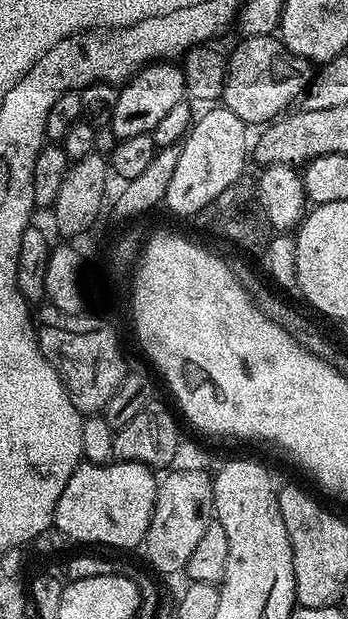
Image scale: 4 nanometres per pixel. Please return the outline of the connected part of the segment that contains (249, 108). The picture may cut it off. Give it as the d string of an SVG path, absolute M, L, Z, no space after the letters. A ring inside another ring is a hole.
M276 36L247 37L238 42L233 54L230 52L227 57L223 105L235 111L235 115L239 115L246 126L261 127L280 118L290 108L288 105L293 100L294 104L304 94L309 86L311 65L292 53Z

